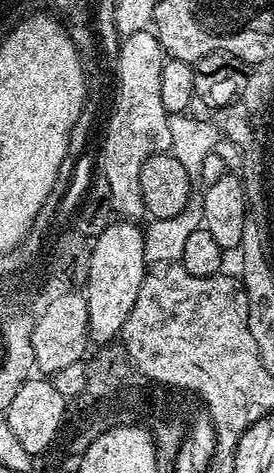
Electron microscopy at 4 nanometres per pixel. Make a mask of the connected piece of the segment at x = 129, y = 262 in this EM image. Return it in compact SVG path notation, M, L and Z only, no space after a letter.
M111 221L92 239L84 294L88 305L88 329L95 344L113 344L122 334L122 326L128 321L128 313L132 313L132 305L136 305L136 293L140 293L140 285L148 270L144 257L146 237L143 228L138 226L134 221Z

